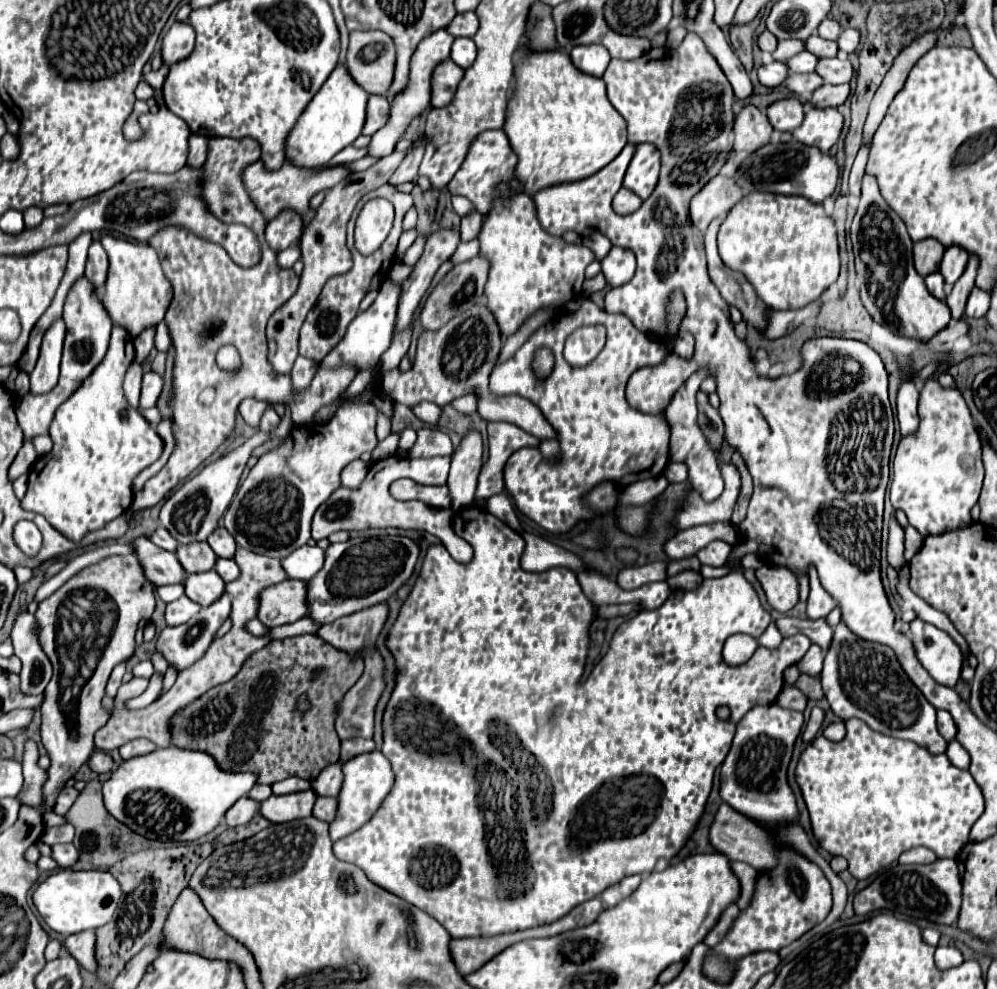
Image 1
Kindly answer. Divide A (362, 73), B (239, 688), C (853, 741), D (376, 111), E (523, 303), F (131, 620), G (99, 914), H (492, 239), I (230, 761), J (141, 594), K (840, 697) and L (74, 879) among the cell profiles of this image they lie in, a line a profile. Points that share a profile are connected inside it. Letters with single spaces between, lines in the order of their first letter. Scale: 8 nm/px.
A
B I
C
D
E H
F J
G L
K

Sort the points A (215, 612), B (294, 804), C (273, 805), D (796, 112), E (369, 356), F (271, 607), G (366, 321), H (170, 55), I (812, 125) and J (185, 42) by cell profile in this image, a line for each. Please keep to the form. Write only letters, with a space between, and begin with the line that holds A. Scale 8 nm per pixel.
A
B C
D
E G
F
H J
I

